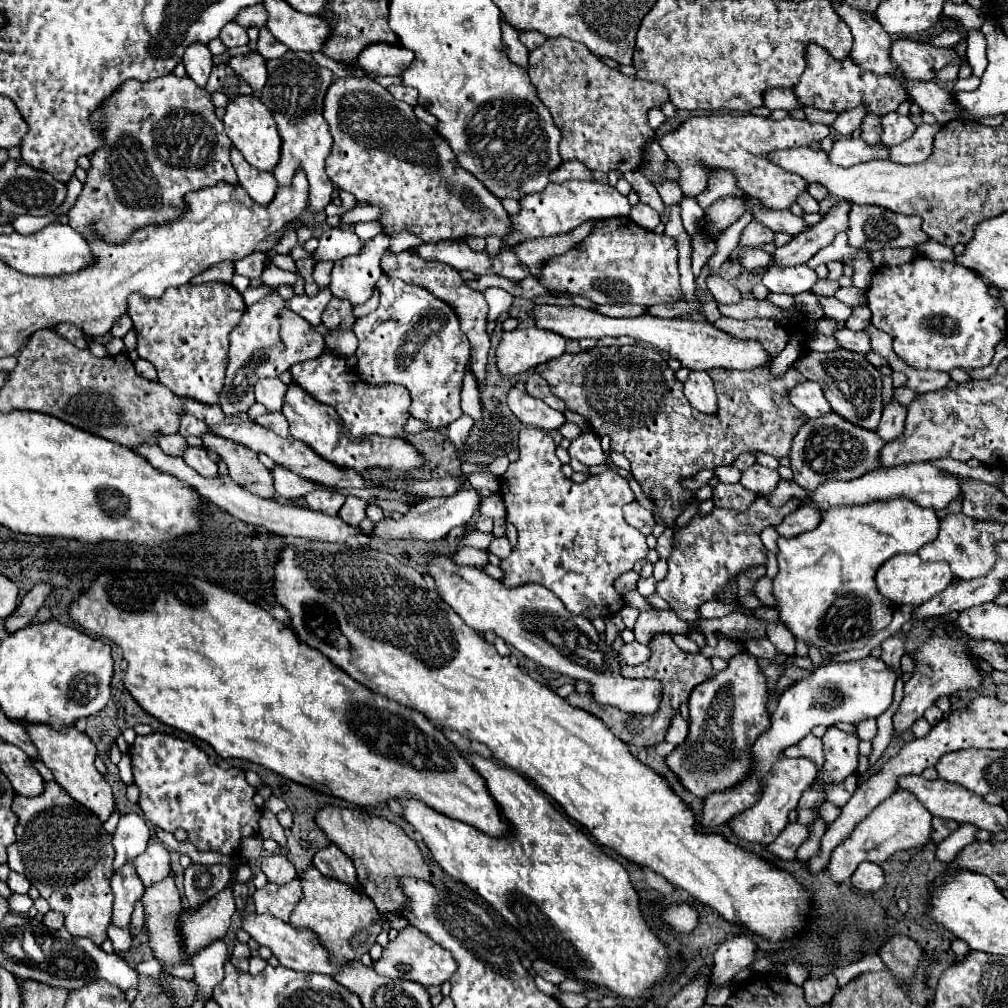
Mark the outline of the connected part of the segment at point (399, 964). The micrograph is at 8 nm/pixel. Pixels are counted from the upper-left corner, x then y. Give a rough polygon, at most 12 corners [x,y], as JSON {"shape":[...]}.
{"shape":[[417,927],[387,943],[373,969],[425,987],[445,983],[457,963]]}

